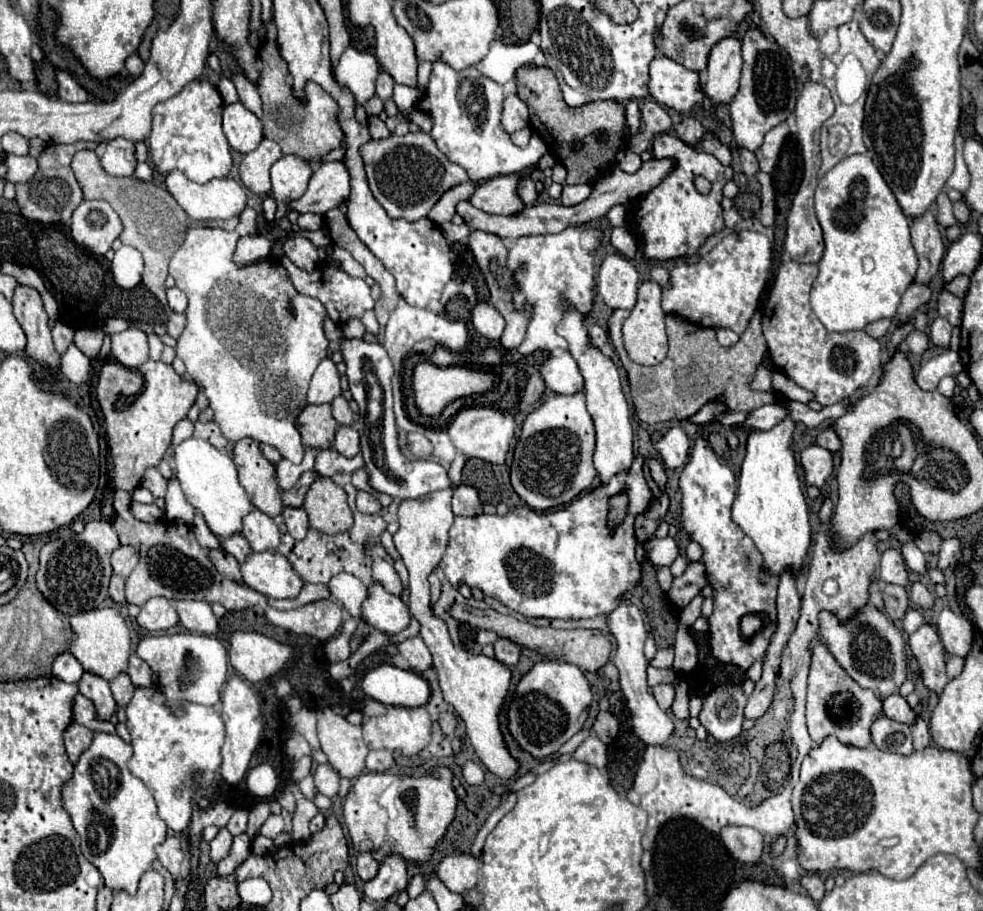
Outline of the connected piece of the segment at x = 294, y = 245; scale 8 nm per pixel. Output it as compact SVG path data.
M300 236L284 242L284 254L302 270L312 270L320 264L318 252L312 246L312 242L306 238L300 238Z

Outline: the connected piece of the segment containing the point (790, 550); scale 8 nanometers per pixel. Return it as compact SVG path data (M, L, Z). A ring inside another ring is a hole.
M790 418L768 432L748 432L746 456L738 480L738 496L732 506L732 520L762 552L764 570L770 574L782 574L784 570L798 572L810 546L808 506L796 472L792 434L794 422Z

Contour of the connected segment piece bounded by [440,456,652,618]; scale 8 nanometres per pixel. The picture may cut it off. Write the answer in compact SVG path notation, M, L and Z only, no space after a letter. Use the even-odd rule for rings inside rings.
M636 456L628 472L616 474L606 486L600 484L596 490L574 498L566 508L560 510L536 512L532 508L518 506L506 516L456 516L454 526L450 528L450 546L440 562L440 568L444 570L448 582L452 580L454 588L460 588L462 584L470 588L480 588L484 596L502 602L504 606L524 614L526 618L594 618L600 614L610 614L618 606L618 598L624 592L632 590L640 580L640 564L634 556L634 520L652 500L652 492L642 474L642 460L642 456ZM622 490L630 494L628 516L610 538L610 530L606 526L608 498Z

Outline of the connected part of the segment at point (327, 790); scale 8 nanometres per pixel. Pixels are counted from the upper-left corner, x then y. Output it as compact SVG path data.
M318 764L316 770L314 770L314 784L316 784L318 792L322 792L328 798L332 798L332 796L338 794L340 776L330 764Z

